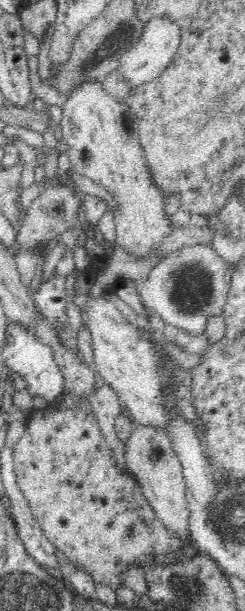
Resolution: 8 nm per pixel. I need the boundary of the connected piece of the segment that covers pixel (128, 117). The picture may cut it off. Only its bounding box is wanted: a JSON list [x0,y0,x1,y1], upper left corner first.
[60,80,177,259]

